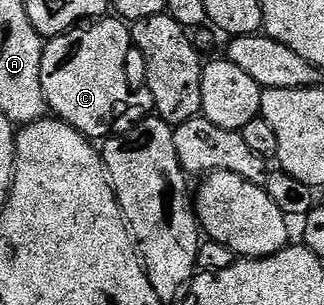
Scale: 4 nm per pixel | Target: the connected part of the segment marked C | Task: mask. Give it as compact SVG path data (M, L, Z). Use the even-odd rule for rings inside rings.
M104 16L50 39L44 45L41 56L41 88L50 113L89 140L106 139L116 129L115 121L131 98L131 86L127 83L127 57L131 50L133 54L131 26L118 16Z

